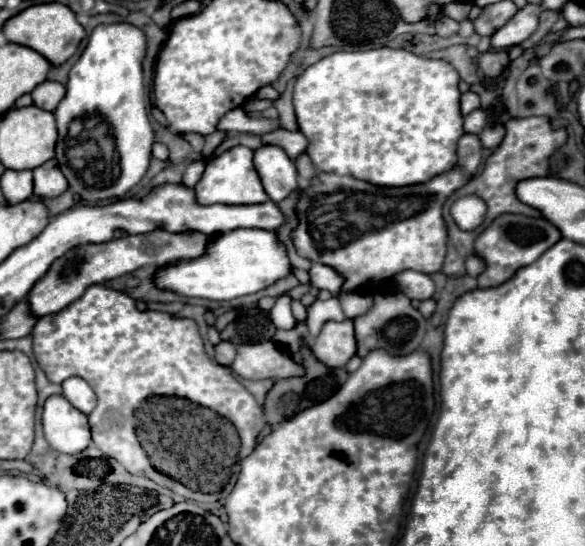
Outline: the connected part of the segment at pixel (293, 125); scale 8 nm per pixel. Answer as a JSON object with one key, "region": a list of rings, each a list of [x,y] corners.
{"region":[[[285,90],[281,94],[281,100],[275,102],[275,108],[279,110],[279,124],[281,128],[287,130],[297,130],[297,120],[295,120],[295,112],[293,112],[293,104],[289,104],[289,90]]]}

